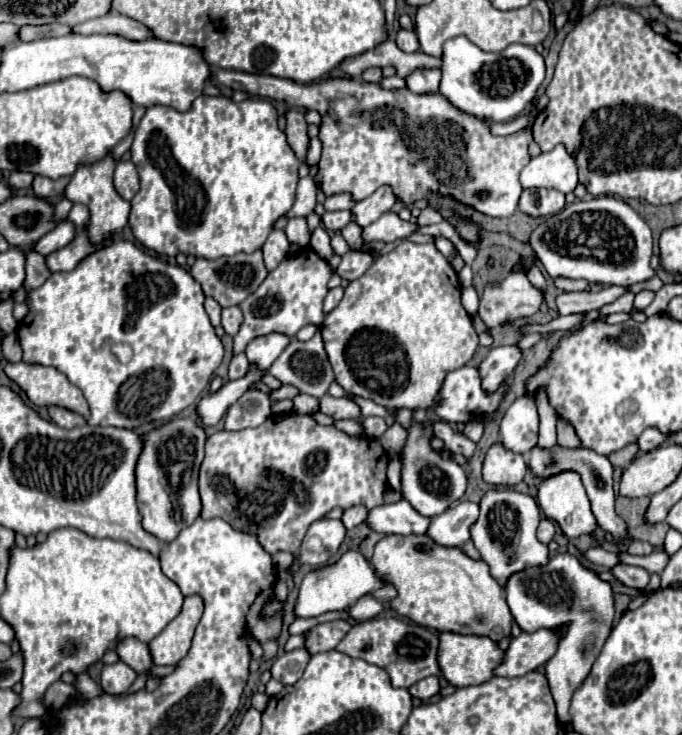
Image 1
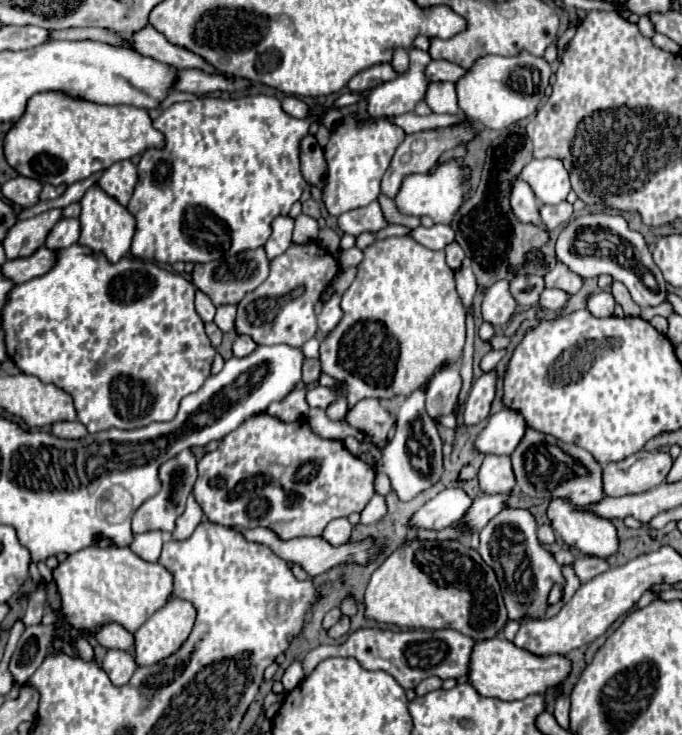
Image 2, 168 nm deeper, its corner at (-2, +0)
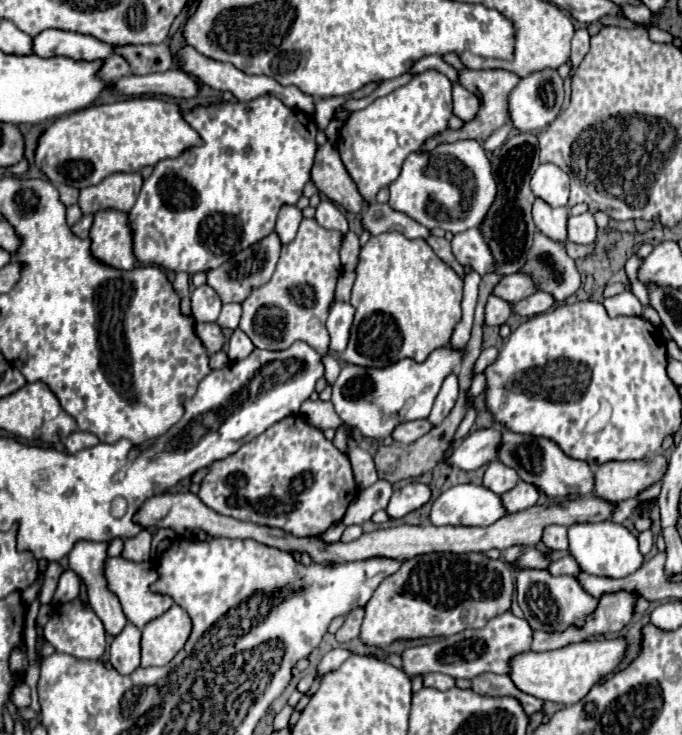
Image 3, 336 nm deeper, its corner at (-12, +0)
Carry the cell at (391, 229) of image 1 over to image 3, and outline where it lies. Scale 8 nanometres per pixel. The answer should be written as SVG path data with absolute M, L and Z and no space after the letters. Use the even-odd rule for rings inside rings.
M476 228L456 234L452 238L452 252L462 266L470 266L480 276L486 276L488 272L496 270L496 260L492 260L492 250L488 248L488 244L484 244L484 238Z

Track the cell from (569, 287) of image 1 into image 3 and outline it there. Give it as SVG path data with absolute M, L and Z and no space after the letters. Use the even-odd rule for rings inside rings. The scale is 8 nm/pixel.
M536 232L532 248L528 250L528 260L526 260L524 268L520 268L520 272L528 274L540 292L552 294L556 304L564 304L580 288L580 274L574 266L574 260L566 254L566 248L562 244L550 240L548 236L544 236L542 232Z

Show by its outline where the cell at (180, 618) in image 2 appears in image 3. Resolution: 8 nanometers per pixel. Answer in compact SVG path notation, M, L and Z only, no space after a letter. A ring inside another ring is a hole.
M172 606L168 612L158 616L156 620L150 620L142 630L142 666L164 666L168 664L186 644L188 636L192 632L192 622L188 614L180 606Z

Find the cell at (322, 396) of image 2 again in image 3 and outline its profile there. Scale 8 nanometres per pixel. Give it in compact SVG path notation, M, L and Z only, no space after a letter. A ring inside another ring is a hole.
M450 344L444 348L436 348L424 362L416 364L414 360L398 360L396 364L388 364L388 368L360 368L356 364L344 364L342 372L338 376L338 380L332 386L332 404L336 414L352 428L356 428L364 438L370 440L378 440L382 442L386 436L390 436L394 432L396 426L410 422L410 420L418 420L418 418L426 418L430 414L432 402L444 382L446 376L450 376L464 358L464 348L456 350Z

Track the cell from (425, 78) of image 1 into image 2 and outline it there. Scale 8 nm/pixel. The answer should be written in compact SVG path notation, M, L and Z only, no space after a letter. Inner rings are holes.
M430 82L424 100L432 108L432 112L436 112L436 114L458 112L456 90L454 90L454 84L450 84L450 82L442 82L442 84Z

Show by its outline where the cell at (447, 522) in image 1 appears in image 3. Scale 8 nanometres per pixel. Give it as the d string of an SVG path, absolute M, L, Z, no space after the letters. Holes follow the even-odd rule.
M518 482L516 488L512 488L510 492L506 492L502 496L502 502L506 506L506 510L512 514L512 512L520 512L524 508L530 508L538 502L538 496L540 496L540 490L534 486L534 484L528 484L528 482Z

